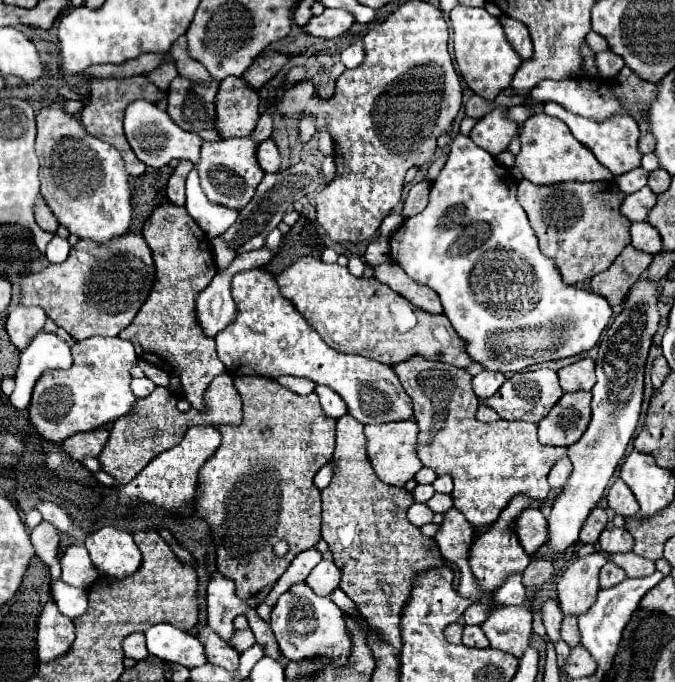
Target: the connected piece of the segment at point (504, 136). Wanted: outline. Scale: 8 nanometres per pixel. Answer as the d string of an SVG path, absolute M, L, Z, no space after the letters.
M495 108L493 112L477 120L469 136L477 146L497 156L499 152L507 150L511 138L517 134L517 128L519 126L505 116L505 108Z

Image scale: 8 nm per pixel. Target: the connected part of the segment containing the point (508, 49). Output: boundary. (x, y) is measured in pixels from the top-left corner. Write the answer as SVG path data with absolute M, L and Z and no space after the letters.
M459 4L449 12L449 22L453 28L453 50L461 76L475 94L491 102L499 92L511 86L511 80L523 62L521 56L507 40L499 18L491 16L485 8Z

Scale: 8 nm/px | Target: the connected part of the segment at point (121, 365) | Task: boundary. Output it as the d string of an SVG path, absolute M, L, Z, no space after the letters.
M93 336L71 346L73 366L69 370L47 370L35 384L29 404L31 422L51 442L63 442L71 434L91 432L109 422L127 416L137 398L131 392L129 370L137 364L137 354L131 342L121 338Z

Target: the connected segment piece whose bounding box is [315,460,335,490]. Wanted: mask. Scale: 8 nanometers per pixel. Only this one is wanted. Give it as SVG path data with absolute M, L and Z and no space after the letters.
M329 460L327 466L323 466L323 468L317 472L317 476L315 476L315 486L323 490L323 488L331 482L331 478L333 478L333 470L335 470L335 462Z

